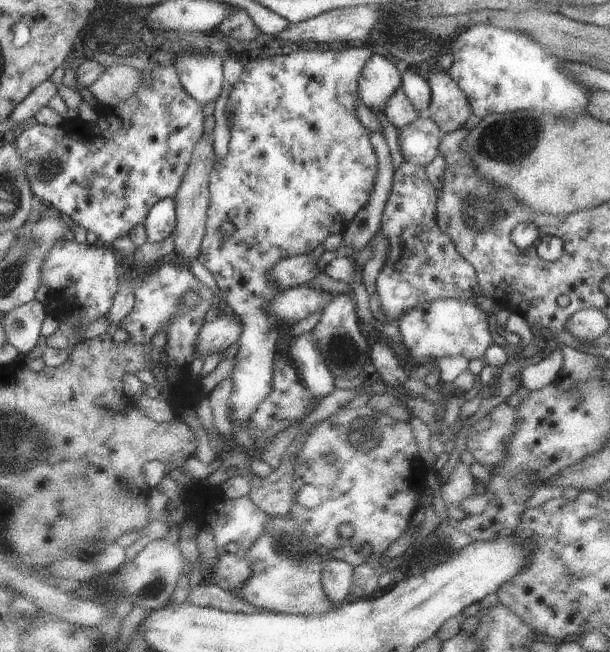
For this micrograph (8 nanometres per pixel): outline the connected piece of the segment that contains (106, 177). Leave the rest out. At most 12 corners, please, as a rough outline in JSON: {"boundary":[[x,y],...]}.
{"boundary":[[174,64],[18,131],[34,196],[110,248],[210,126]]}

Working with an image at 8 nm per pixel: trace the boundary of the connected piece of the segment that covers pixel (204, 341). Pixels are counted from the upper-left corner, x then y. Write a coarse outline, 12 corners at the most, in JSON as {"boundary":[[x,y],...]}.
{"boundary":[[232,311],[204,323],[197,356],[226,350],[239,340],[243,324]]}

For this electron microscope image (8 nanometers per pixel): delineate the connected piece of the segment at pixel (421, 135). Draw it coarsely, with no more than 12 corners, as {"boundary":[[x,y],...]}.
{"boundary":[[433,117],[398,129],[405,161],[426,167],[444,136]]}

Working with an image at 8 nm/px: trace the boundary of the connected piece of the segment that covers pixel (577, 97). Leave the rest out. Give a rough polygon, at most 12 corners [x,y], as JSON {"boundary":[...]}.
{"boundary":[[471,25],[447,73],[472,114],[588,113],[588,89],[524,31]]}

